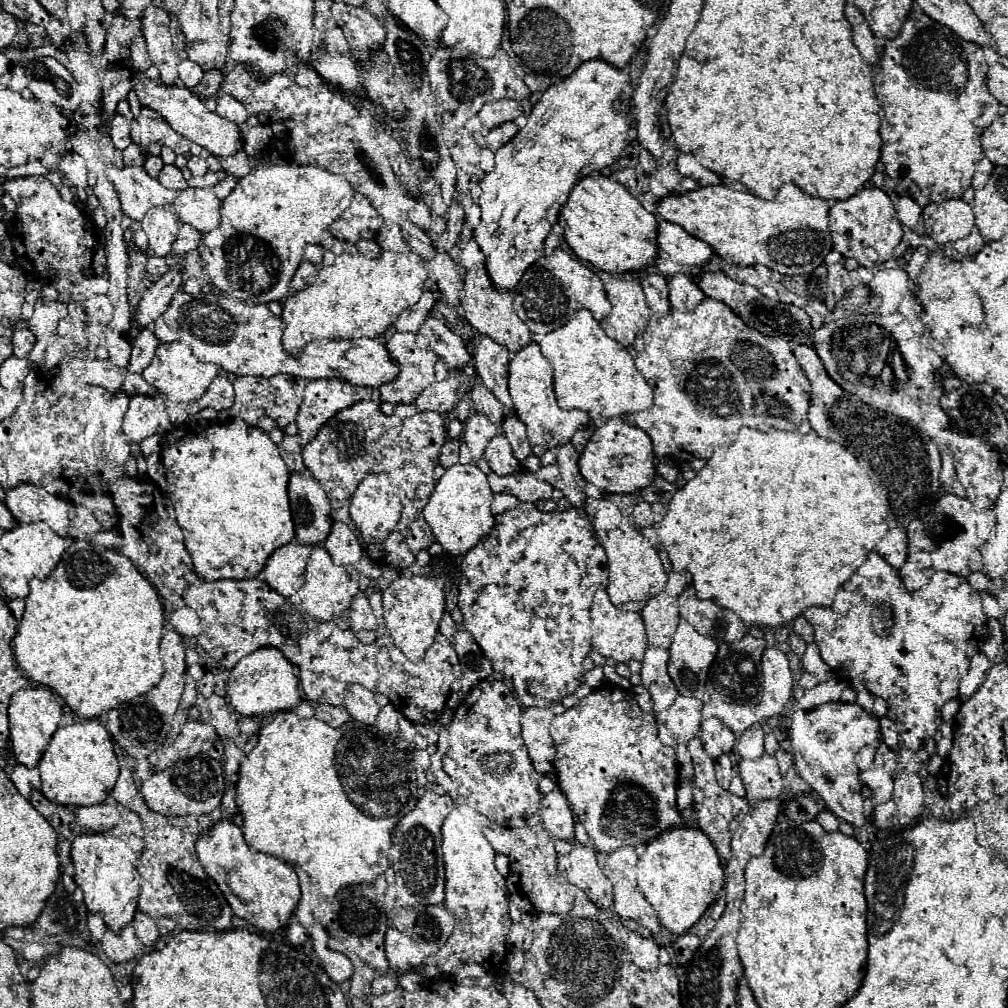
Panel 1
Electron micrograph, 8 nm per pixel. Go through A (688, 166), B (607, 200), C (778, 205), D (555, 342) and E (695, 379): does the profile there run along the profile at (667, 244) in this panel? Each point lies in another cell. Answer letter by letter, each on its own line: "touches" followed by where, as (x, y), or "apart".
A: apart
B: touches (656, 234)
C: touches (686, 231)
D: apart
E: apart

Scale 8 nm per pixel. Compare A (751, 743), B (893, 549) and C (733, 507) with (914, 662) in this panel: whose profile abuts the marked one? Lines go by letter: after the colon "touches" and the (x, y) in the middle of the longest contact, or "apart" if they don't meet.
A: apart
B: touches (886, 560)
C: touches (839, 587)

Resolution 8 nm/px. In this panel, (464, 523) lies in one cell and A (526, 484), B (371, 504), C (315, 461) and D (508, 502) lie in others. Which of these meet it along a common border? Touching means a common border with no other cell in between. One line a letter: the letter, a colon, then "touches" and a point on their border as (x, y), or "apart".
A: touches (488, 484)
B: apart
C: touches (423, 515)
D: touches (490, 505)

